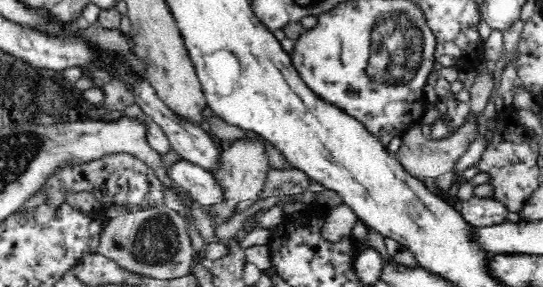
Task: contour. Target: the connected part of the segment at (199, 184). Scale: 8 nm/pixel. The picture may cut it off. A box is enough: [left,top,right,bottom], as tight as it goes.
[168,159,226,205]

